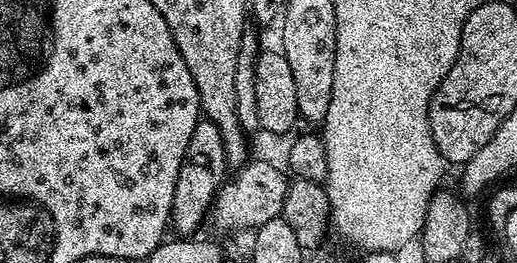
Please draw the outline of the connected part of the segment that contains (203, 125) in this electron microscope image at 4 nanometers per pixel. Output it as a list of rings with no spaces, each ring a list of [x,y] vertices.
[[[199,118],[196,129],[192,129],[192,141],[188,141],[188,153],[180,165],[180,177],[176,181],[176,193],[172,197],[170,222],[179,236],[186,237],[202,222],[207,222],[218,197],[218,191],[228,178],[228,164],[224,153],[224,137],[212,120]]]

